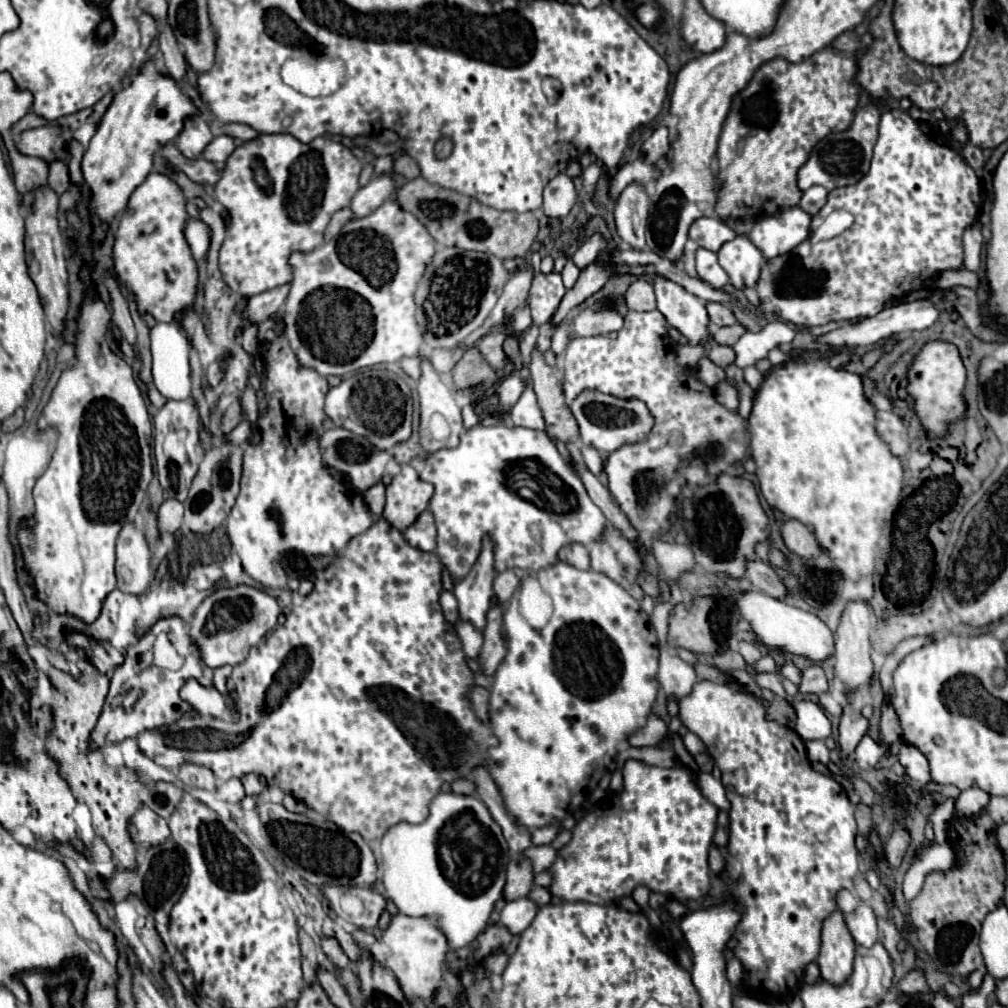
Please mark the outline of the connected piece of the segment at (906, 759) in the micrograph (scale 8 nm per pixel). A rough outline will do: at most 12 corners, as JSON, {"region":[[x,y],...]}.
{"region":[[901,745],[899,763],[907,775],[927,785],[931,781],[925,755],[913,745]]}

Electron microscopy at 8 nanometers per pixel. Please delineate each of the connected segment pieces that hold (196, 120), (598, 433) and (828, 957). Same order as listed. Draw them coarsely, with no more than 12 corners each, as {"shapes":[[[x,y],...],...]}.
{"shapes":[[[203,117],[185,121],[175,145],[195,159],[213,139]],[[601,391],[571,401],[581,441],[601,453],[645,439],[643,401]],[[841,911],[823,921],[821,979],[843,985],[853,971],[855,941]]]}

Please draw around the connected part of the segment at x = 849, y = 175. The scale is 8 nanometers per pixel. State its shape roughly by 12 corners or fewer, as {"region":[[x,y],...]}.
{"region":[[879,105],[829,135],[799,169],[799,189],[847,187],[871,165]]}

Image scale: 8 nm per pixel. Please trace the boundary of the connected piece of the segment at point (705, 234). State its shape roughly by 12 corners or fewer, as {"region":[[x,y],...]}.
{"region":[[701,217],[689,237],[719,251],[737,233],[717,217]]}

